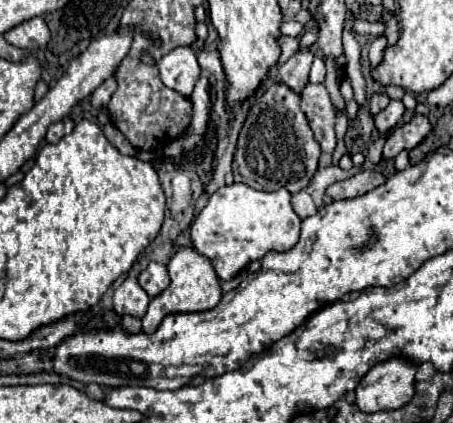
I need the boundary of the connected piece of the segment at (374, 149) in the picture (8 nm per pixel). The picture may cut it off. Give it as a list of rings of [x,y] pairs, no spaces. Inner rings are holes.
[[[387,131],[385,135],[381,135],[377,141],[373,141],[373,143],[369,145],[369,149],[367,149],[367,159],[369,159],[373,165],[377,165],[377,163],[381,161],[381,149],[383,149],[383,145],[385,145],[385,141],[387,141],[389,135],[391,135],[391,131]]]

